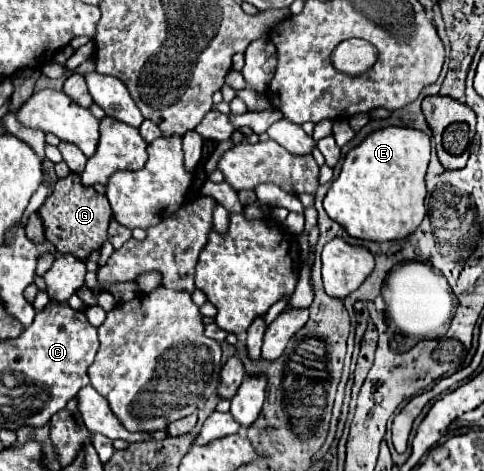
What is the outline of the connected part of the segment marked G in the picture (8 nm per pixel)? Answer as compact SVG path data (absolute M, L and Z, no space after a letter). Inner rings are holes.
M77 173L55 183L53 193L47 197L45 205L39 209L45 225L45 239L57 247L57 253L73 253L77 259L85 261L93 251L99 251L107 241L107 225L111 221L111 205L105 195L97 193L93 187L85 187Z

